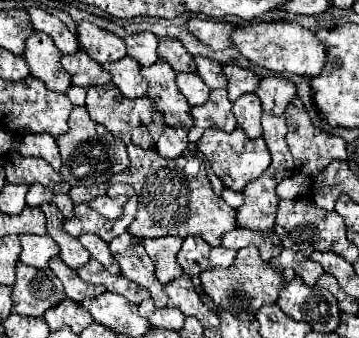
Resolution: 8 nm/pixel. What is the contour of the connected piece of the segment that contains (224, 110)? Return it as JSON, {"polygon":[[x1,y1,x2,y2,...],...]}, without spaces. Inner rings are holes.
{"polygon":[[227,89,211,91,209,101,205,105,191,107,189,113,193,117,193,125,189,129,191,143,199,141,205,129,221,129,231,133,237,127,237,119,231,113,231,101,227,99]]}

